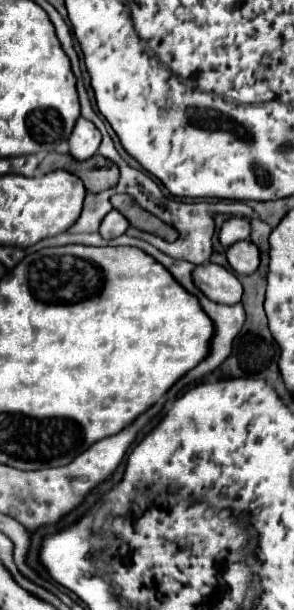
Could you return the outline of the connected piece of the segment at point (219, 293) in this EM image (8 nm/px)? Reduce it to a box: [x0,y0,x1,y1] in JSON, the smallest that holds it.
[192,264,242,304]

